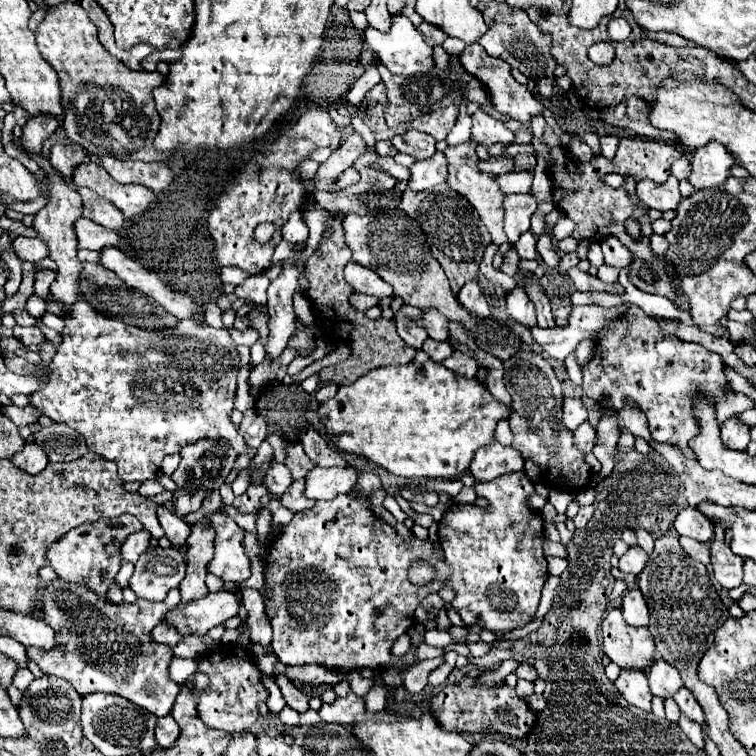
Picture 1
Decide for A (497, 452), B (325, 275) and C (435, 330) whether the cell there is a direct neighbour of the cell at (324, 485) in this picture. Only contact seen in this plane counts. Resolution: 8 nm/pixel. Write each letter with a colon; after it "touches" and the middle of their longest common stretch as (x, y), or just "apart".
A: apart
B: apart
C: apart

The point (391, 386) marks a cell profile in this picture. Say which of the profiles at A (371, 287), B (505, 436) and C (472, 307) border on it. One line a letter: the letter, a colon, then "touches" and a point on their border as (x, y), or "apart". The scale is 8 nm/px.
A: apart
B: touches (496, 426)
C: apart

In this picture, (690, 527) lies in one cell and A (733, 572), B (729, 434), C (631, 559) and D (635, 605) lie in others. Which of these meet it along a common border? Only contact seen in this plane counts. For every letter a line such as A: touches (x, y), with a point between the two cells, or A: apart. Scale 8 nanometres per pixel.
A: touches (713, 533)
B: apart
C: apart
D: apart

